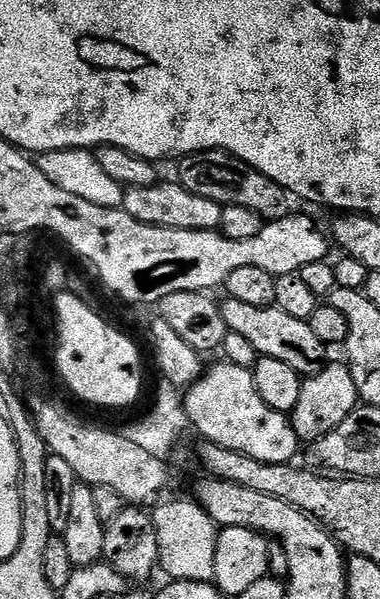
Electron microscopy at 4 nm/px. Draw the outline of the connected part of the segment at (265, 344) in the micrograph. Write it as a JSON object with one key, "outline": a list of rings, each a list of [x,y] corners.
{"outline":[[[226,298],[224,302],[220,304],[220,308],[226,328],[247,337],[247,341],[255,345],[258,356],[275,357],[275,361],[291,365],[291,369],[295,369],[303,377],[314,375],[316,371],[321,370],[327,359],[325,356],[327,345],[319,341],[319,337],[315,337],[308,319],[291,317],[276,305],[256,307],[231,298]]]}

